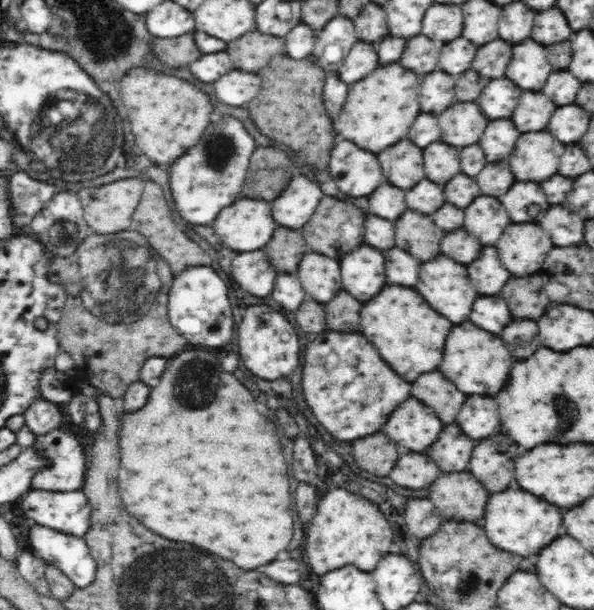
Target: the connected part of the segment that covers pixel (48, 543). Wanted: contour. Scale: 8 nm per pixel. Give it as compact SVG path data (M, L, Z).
M35 522L29 529L29 539L37 557L57 566L76 588L84 588L94 580L96 561L84 537L65 534Z

